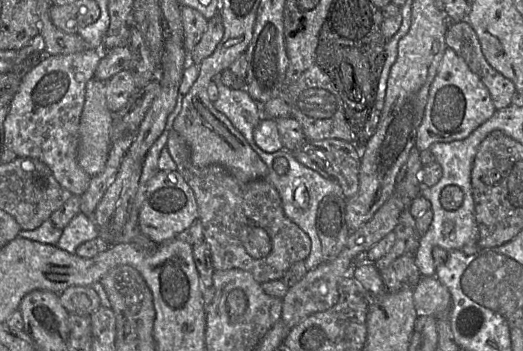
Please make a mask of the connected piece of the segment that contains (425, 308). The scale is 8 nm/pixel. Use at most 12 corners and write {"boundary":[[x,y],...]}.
{"boundary":[[435,276],[414,287],[418,316],[449,315],[451,294]]}

